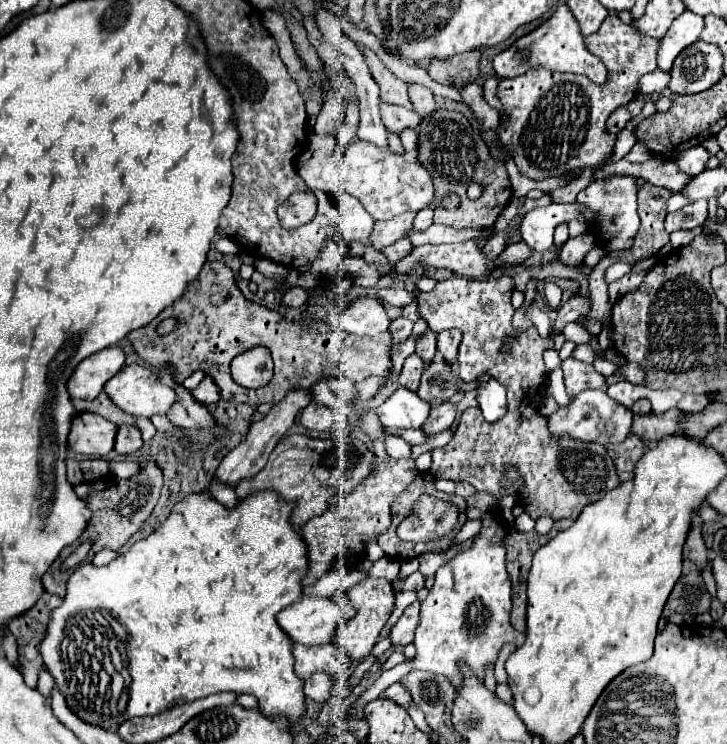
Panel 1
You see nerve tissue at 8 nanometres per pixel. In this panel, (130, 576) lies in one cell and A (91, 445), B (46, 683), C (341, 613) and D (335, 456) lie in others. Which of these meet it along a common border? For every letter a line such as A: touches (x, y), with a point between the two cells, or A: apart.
A: apart
B: touches (50, 673)
C: touches (281, 626)
D: touches (281, 498)

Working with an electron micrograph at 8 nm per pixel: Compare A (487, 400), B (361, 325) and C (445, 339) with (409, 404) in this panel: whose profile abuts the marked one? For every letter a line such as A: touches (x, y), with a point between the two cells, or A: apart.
A: apart
B: apart
C: apart

